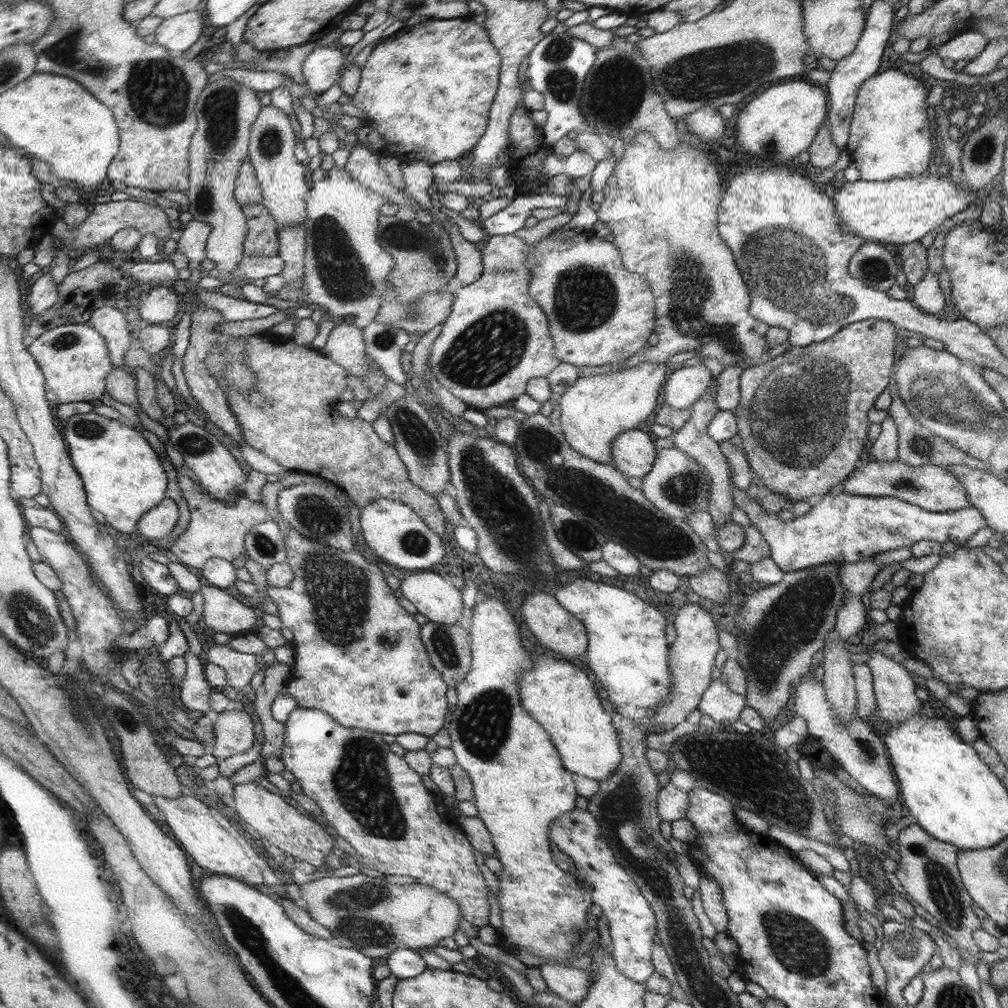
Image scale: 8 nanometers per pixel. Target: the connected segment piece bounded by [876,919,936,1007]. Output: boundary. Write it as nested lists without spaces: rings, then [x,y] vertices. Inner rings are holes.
[[[891,919],[881,920],[881,947],[876,952],[879,964],[886,974],[886,991],[884,997],[891,1006],[905,1006],[906,1000],[902,997],[902,990],[910,984],[911,978],[920,976],[921,967],[936,952],[933,938],[920,929],[911,925],[906,927]]]

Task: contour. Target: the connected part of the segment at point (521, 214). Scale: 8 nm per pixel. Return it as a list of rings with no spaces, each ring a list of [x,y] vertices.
[[[549,192],[536,194],[526,194],[516,197],[511,203],[491,215],[483,221],[486,233],[492,236],[509,236],[525,228],[527,218],[531,216],[533,210],[537,208],[563,208],[567,204],[568,197],[552,195]]]

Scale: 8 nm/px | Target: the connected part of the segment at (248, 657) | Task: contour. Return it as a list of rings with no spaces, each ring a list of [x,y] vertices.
[[[215,644],[208,650],[207,659],[209,663],[217,664],[227,671],[228,685],[237,690],[247,688],[259,670],[259,661],[255,660],[255,654],[237,652],[228,644]]]

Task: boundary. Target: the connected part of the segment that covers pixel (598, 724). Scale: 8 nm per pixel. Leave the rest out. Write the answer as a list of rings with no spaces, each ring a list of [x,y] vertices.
[[[531,653],[535,661],[535,666],[528,672],[520,674],[520,691],[522,692],[522,705],[539,718],[539,722],[547,729],[551,735],[555,747],[558,747],[563,765],[567,771],[591,778],[599,783],[607,781],[613,777],[619,766],[623,763],[621,739],[618,728],[614,725],[612,716],[608,713],[601,694],[597,689],[597,683],[589,680],[589,676],[574,666],[567,659],[555,659],[547,655]]]

